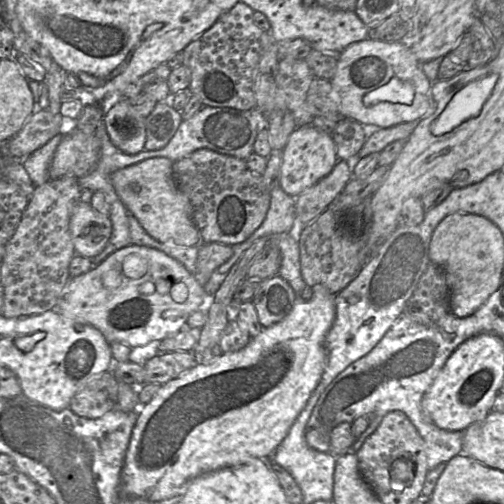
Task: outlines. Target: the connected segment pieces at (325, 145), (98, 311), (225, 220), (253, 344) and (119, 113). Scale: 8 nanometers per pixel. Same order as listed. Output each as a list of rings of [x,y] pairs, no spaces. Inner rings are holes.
[[[312,125],[297,127],[289,135],[282,149],[279,185],[285,193],[297,197],[328,175],[337,161],[336,145],[332,134],[316,129]]]
[[[128,245],[112,254],[85,274],[68,281],[52,310],[71,319],[82,319],[98,329],[108,343],[121,342],[131,349],[151,341],[161,342],[180,331],[189,316],[205,308],[206,292],[195,275],[165,253],[146,246]]]
[[[202,148],[174,162],[173,178],[191,203],[201,243],[243,243],[262,224],[269,209],[271,191],[242,159]]]
[[[321,284],[311,287],[311,289],[312,296],[310,298],[303,299],[298,294],[290,313],[279,323],[268,328],[262,328],[261,332],[256,337],[250,339],[245,347],[235,352],[222,353],[209,363],[194,366],[177,378],[160,386],[154,397],[147,404],[139,407],[138,417],[132,430],[121,471],[120,489],[124,496],[147,500],[151,503],[181,498],[188,484],[203,474],[222,468],[238,466],[255,458],[272,456],[289,433],[290,428],[301,411],[305,408],[311,394],[320,382],[326,367],[327,351],[325,340],[335,319],[335,295]]]
[[[127,98],[119,99],[104,115],[111,142],[121,151],[135,155],[145,150],[146,118],[140,116]]]

